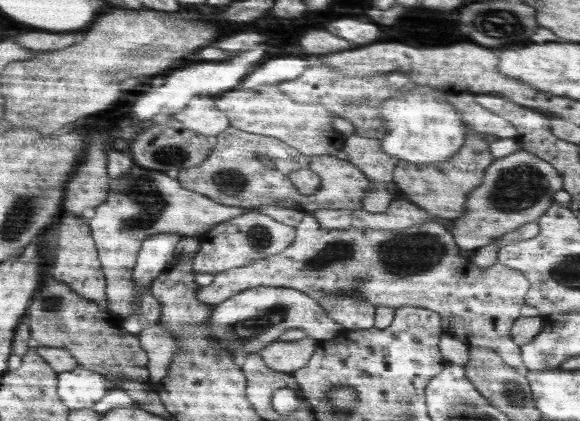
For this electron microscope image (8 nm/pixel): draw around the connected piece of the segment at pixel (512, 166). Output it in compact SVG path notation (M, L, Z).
M520 149L511 155L494 159L487 167L481 187L468 193L465 217L453 220L453 237L461 255L465 251L489 245L491 239L501 237L521 225L536 222L538 217L554 202L553 195L562 189L560 173L543 159Z

